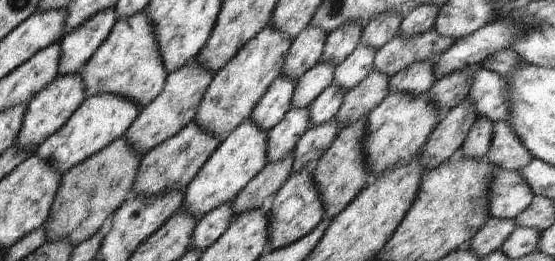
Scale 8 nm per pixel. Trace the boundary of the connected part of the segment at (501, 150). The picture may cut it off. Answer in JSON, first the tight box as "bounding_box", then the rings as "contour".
{"bounding_box":[484,121,533,170],"contour":[[[495,121],[494,136],[491,148],[488,149],[484,161],[506,170],[515,170],[526,166],[533,157],[522,141],[515,135],[510,124],[504,121]]]}

